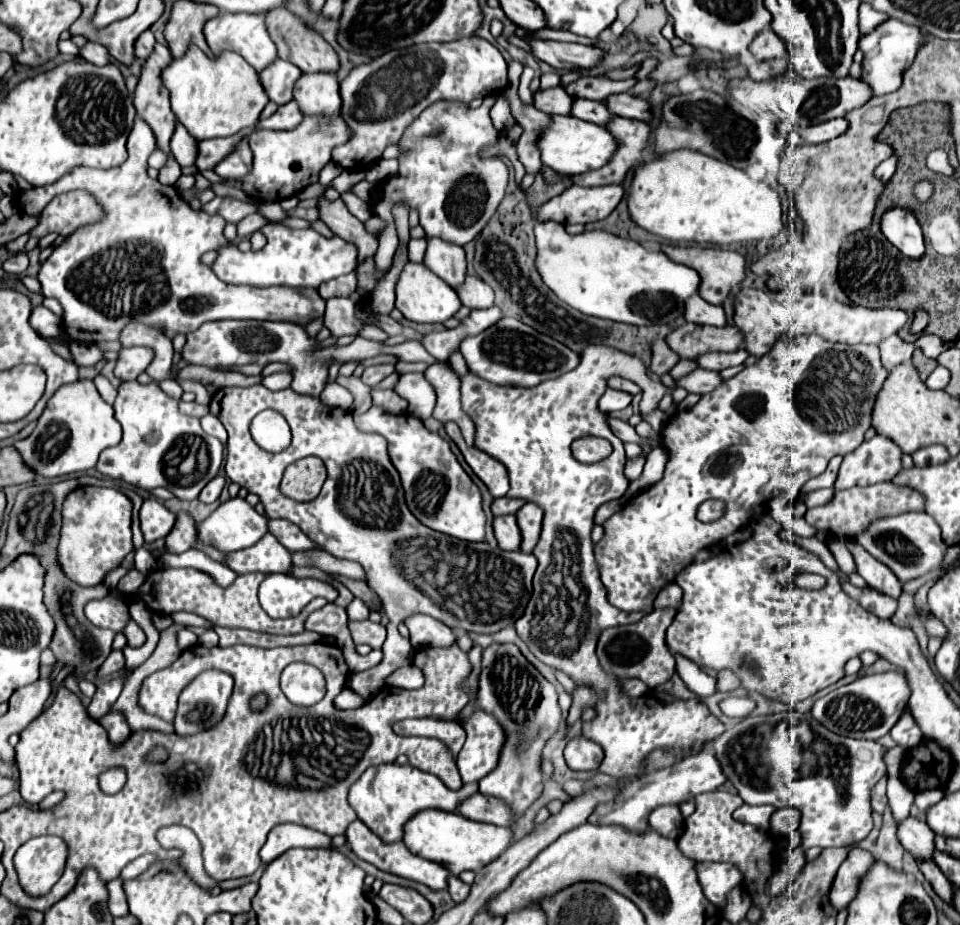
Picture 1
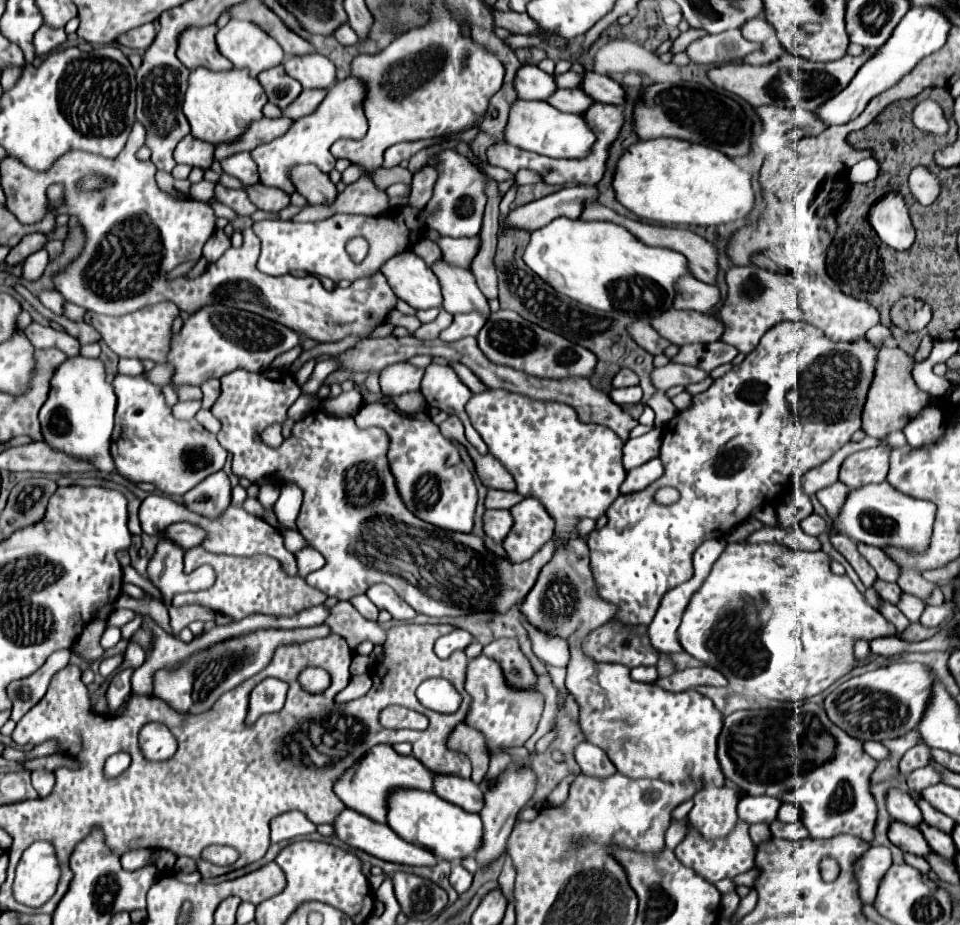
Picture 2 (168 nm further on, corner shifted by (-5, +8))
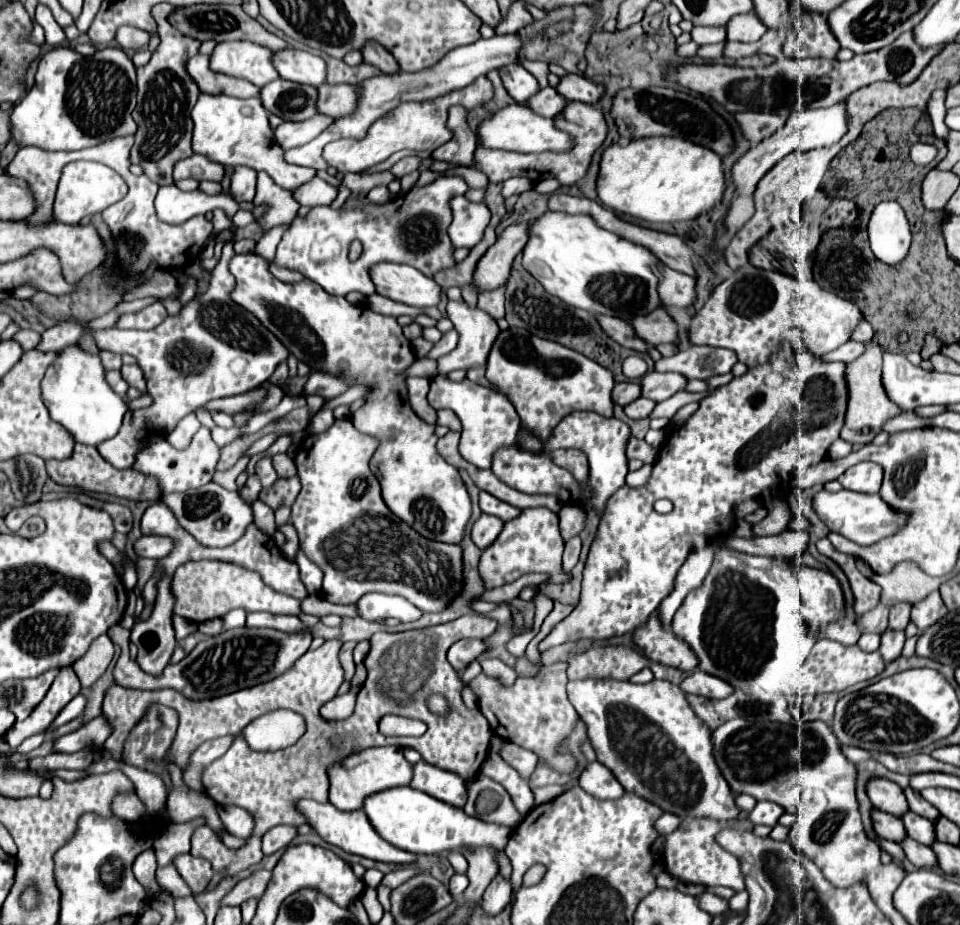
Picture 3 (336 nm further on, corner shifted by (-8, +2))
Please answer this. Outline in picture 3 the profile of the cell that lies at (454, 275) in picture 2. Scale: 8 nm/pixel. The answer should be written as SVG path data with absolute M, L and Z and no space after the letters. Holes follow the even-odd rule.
M449 301L447 315L449 315L449 319L453 321L453 325L455 325L455 329L459 333L459 343L449 355L445 355L445 357L441 357L437 361L439 363L439 373L451 373L455 369L471 369L471 367L485 365L487 357L489 357L489 351L493 347L493 339L497 339L497 335L501 333L501 329L497 327L495 319L491 319L481 309L469 309L465 301L461 301L461 303Z

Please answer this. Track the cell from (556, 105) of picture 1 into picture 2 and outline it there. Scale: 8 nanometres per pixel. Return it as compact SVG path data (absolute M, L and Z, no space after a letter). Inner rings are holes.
M522 65L516 73L514 87L518 91L518 99L534 101L546 101L558 89L554 75L544 73L536 65Z

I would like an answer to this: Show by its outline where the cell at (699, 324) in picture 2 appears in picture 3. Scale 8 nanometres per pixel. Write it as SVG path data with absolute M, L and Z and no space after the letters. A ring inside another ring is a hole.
M659 307L657 311L651 311L649 315L633 317L631 327L633 327L635 335L649 345L677 343L679 331L681 331L681 327L663 307Z

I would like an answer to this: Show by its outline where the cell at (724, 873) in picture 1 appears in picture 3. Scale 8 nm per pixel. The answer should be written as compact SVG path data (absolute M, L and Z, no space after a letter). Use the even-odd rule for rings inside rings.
M685 817L681 821L681 825L673 833L669 833L665 839L665 849L663 849L665 869L683 883L695 883L695 885L703 885L703 887L723 885L723 887L731 887L735 891L743 891L745 881L743 881L739 859L735 855L727 853L715 841L715 835L717 835L717 831L721 831L721 827L723 827L723 823L717 823L711 819Z

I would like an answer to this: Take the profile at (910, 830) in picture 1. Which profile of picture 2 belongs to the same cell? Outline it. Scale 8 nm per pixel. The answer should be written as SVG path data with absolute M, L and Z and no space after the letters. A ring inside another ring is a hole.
M890 789L888 795L886 795L886 807L888 807L888 813L896 821L902 821L906 825L920 827L920 823L924 821L920 807L910 797L910 793L904 793L904 791L898 791L898 789Z

